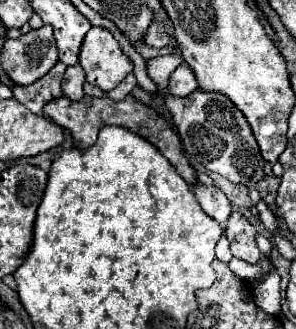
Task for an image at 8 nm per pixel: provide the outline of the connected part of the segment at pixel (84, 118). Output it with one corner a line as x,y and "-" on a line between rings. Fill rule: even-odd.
65,95
59,97
59,99
53,99
45,105
43,113
57,125
61,125
63,129
67,129
73,137
73,143
75,147
79,149
89,149
95,141
97,141
97,131
103,127
103,125
119,125
119,127
125,127
137,135
141,135
143,139
151,141
167,159
169,163
177,169
177,173
189,183
193,185
193,181
197,181
197,171
189,165
189,161
185,159
183,151
181,151
181,141
179,141
179,135
167,125
167,121
163,119
161,113
157,113
155,109
151,109
149,105
133,99
131,95
125,97
123,101
113,101
109,97
83,97
79,103
73,103
69,101

